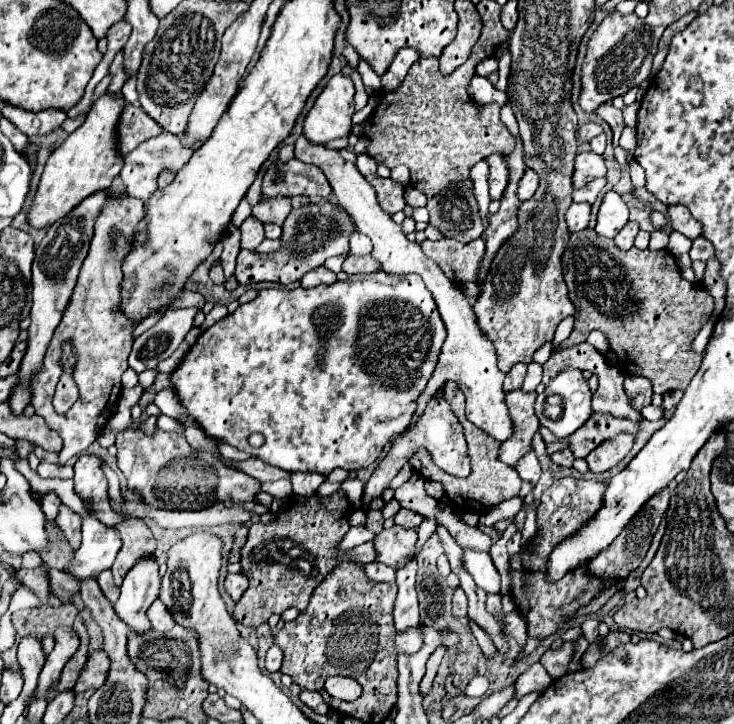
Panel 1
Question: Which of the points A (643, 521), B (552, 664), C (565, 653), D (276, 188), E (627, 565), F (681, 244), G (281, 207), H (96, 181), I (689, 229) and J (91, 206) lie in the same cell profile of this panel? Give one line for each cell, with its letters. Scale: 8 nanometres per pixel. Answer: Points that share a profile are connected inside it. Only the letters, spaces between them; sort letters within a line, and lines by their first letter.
A E
B C
D
F
G
H
I
J

